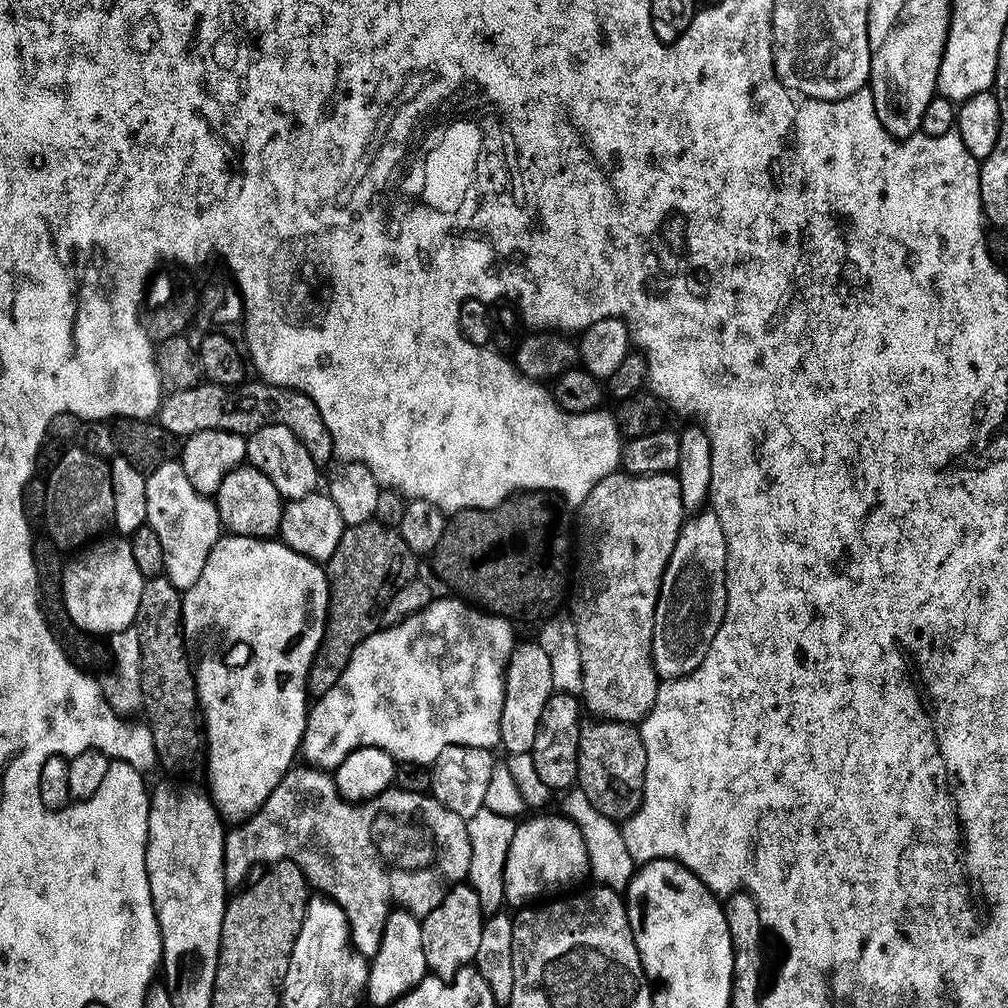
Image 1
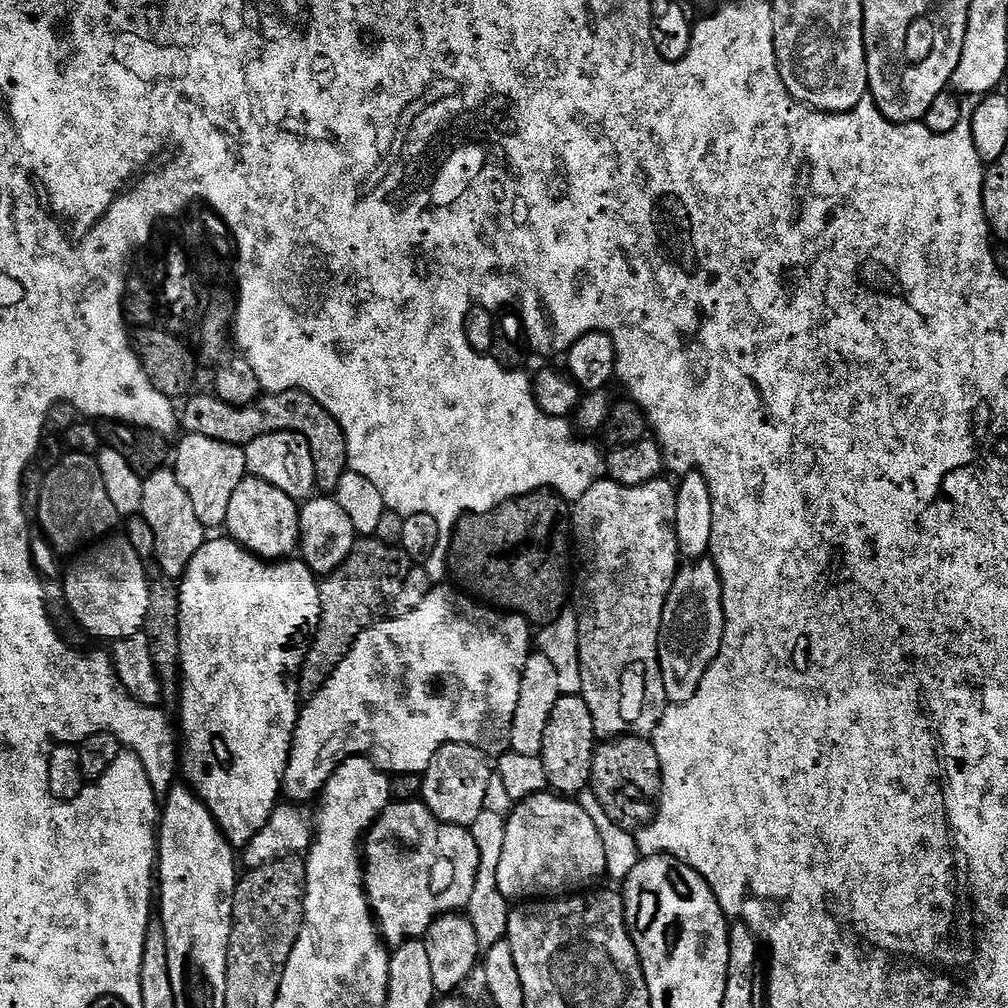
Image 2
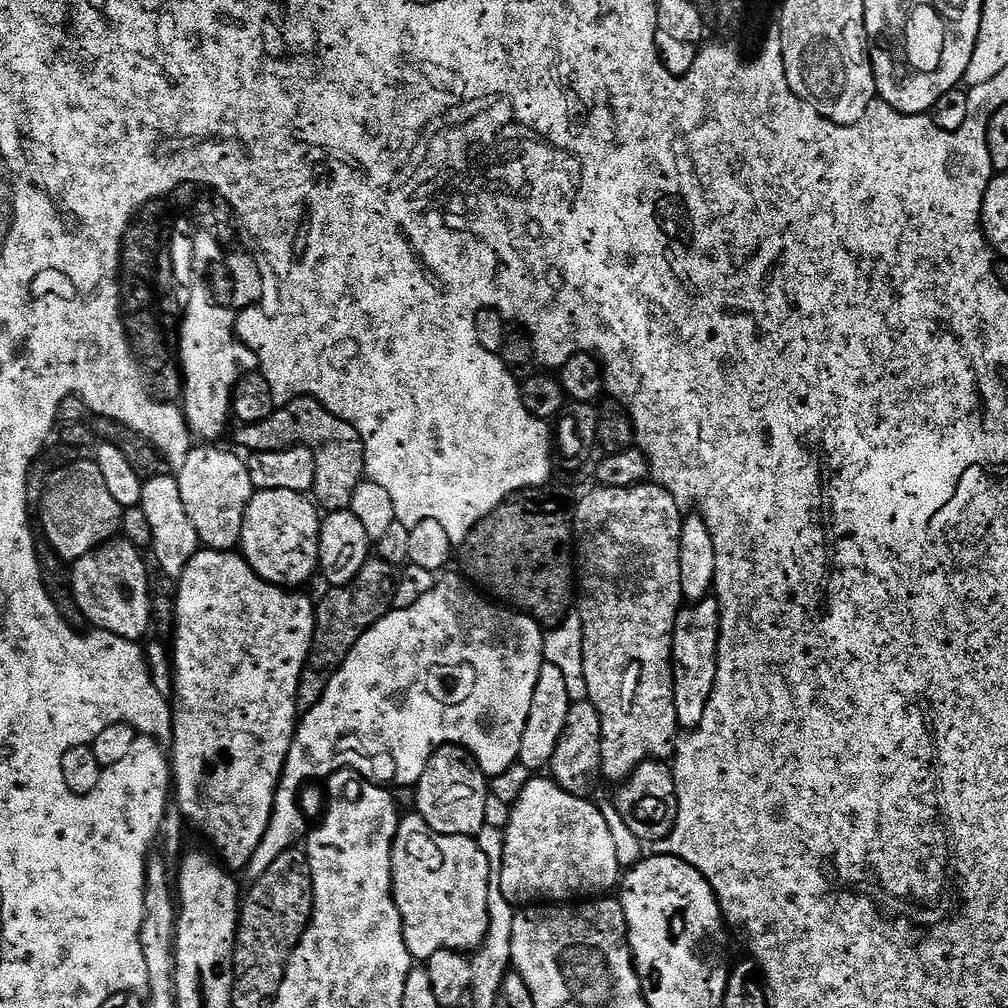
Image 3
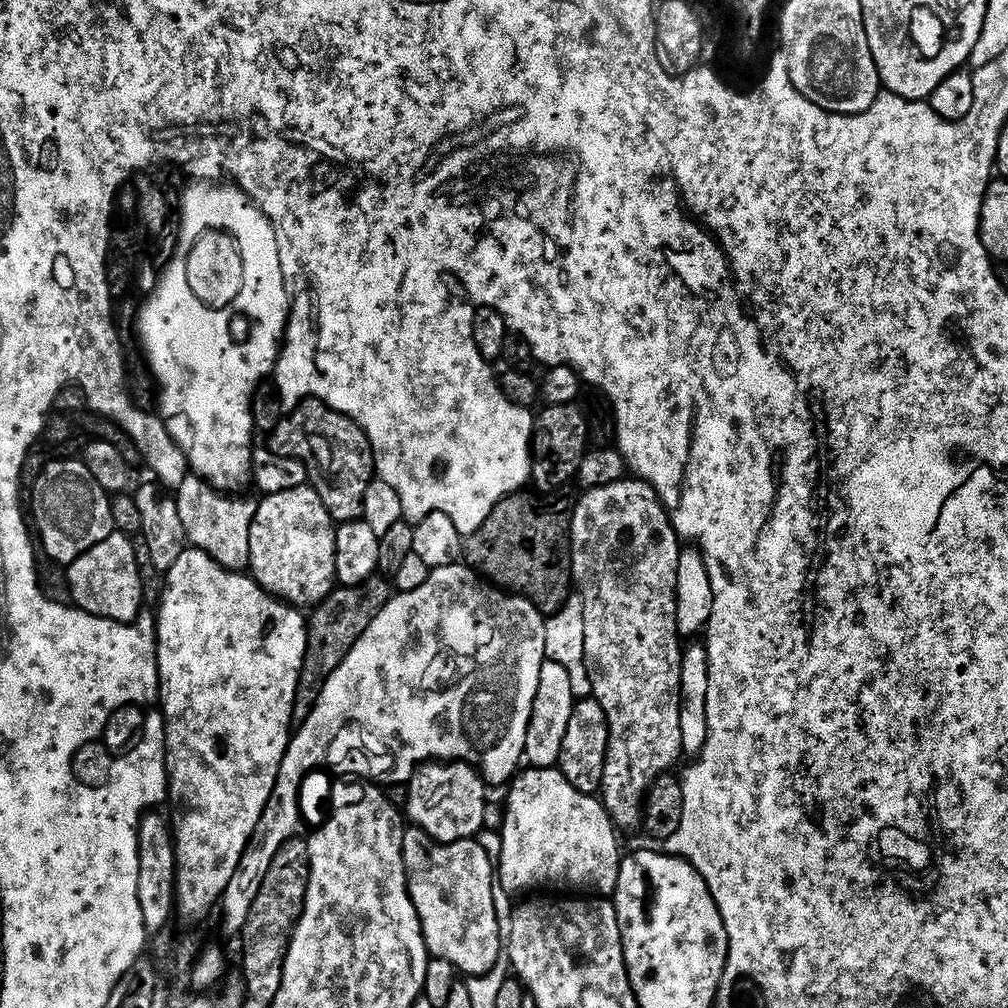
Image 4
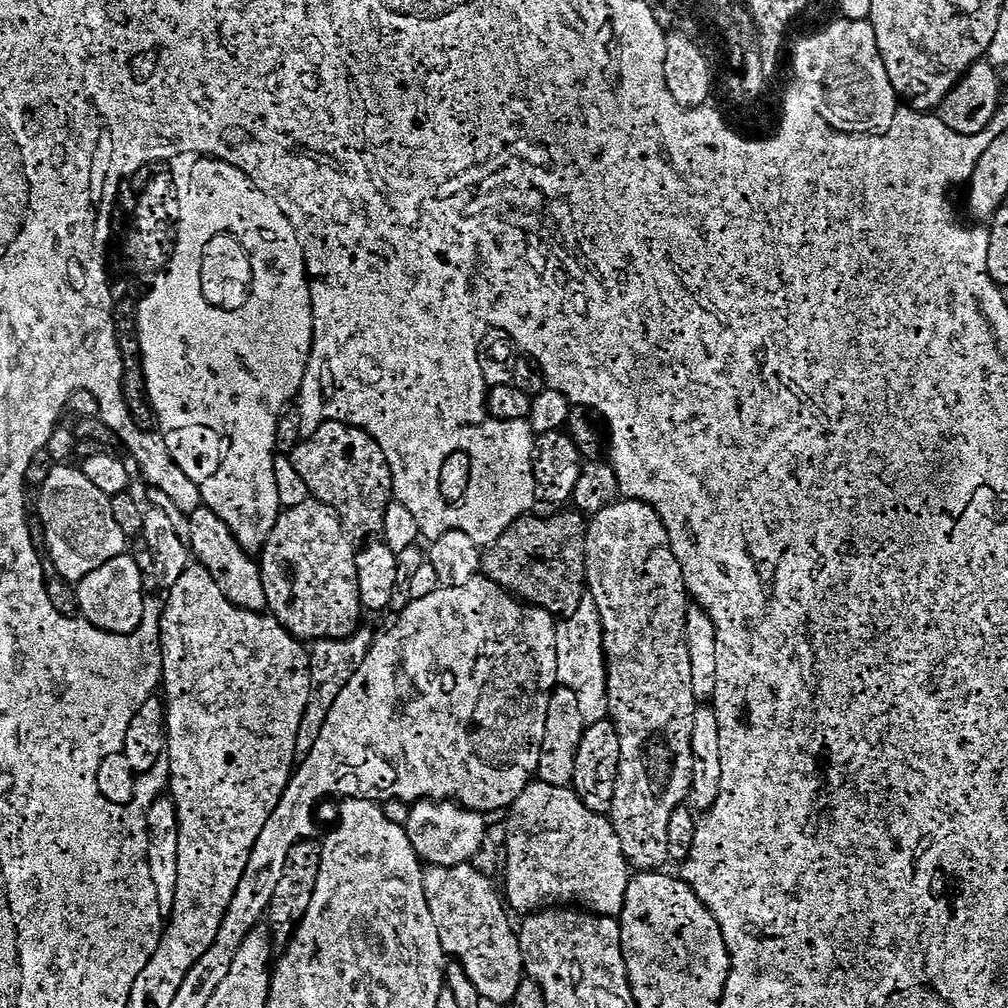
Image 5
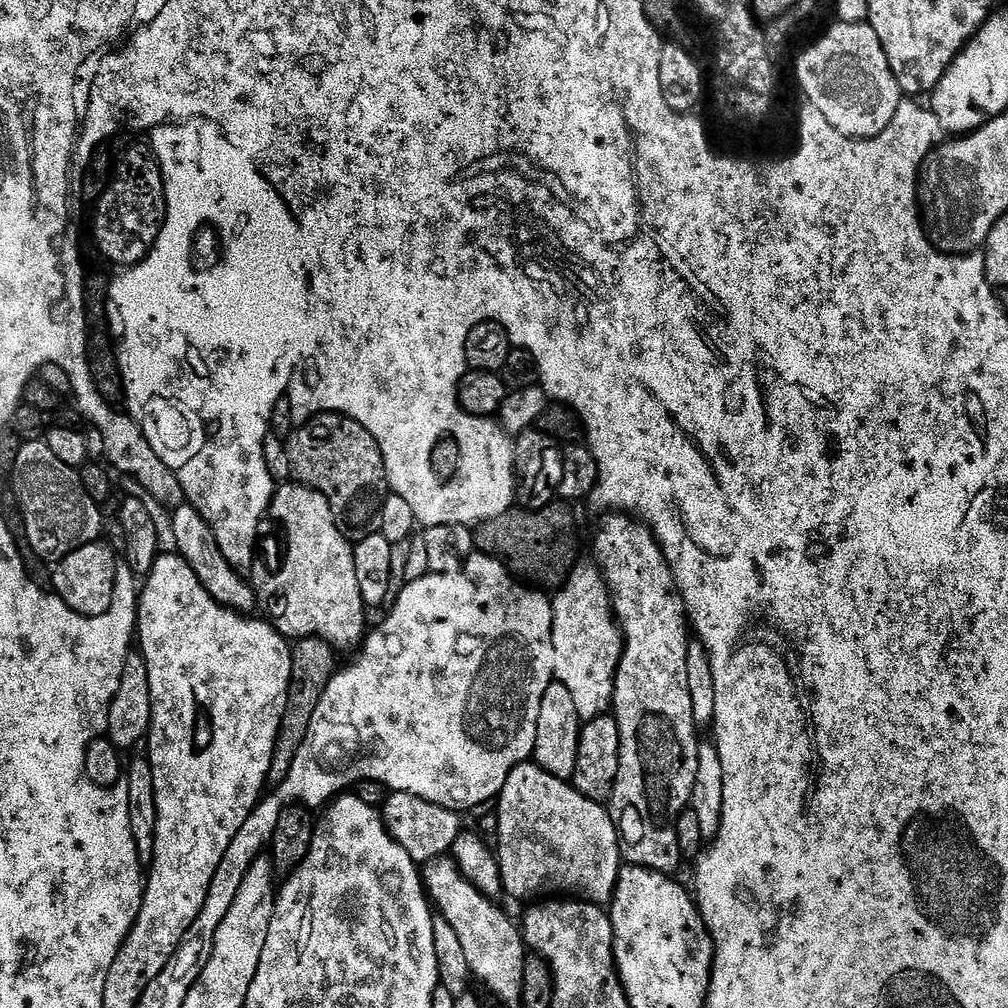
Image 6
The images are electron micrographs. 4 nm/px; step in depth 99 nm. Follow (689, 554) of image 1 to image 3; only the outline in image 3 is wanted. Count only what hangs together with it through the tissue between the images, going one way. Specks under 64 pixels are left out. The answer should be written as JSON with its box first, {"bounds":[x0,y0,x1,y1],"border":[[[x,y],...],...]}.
{"bounds":[672,598,720,730],"border":[[[705,598],[681,607],[672,635],[674,710],[677,725],[681,729],[691,730],[702,722],[702,714],[706,714],[706,706],[718,678],[719,654],[720,604],[716,599]]]}

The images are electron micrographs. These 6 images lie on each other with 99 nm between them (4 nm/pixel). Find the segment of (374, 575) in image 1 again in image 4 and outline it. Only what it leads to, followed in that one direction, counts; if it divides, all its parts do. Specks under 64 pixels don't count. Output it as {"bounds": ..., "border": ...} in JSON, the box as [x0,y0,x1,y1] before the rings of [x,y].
{"bounds":[294,583,388,729],"border":[[[373,583],[367,589],[368,597],[364,600],[364,605],[357,612],[344,612],[337,620],[320,620],[308,629],[308,657],[304,660],[304,676],[300,680],[300,689],[296,695],[296,709],[294,710],[294,724],[297,729],[310,726],[310,718],[316,709],[316,703],[320,700],[320,695],[324,689],[324,684],[332,676],[337,675],[338,669],[344,663],[344,657],[352,651],[352,647],[357,640],[363,636],[373,619],[375,604],[383,605],[384,599],[388,596],[388,588],[384,584]]]}

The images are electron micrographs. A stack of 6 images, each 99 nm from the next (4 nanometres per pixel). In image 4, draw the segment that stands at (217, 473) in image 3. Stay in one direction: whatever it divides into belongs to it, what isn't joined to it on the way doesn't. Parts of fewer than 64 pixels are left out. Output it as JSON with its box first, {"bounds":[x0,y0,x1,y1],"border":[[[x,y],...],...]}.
{"bounds":[175,474,257,573],"border":[[[190,474],[175,495],[178,515],[182,520],[187,543],[197,552],[205,552],[229,572],[243,573],[250,558],[250,530],[257,505],[244,498],[233,498],[211,488],[206,481]]]}

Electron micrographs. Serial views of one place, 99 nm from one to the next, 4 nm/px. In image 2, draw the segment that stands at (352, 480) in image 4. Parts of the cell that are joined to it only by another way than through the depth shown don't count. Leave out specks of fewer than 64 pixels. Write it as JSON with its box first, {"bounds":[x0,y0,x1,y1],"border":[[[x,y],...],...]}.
{"bounds":[240,392,349,493],"border":[[[305,392],[264,394],[256,403],[244,408],[244,432],[240,432],[240,440],[247,440],[250,443],[256,438],[262,438],[275,432],[297,432],[308,439],[310,450],[314,454],[319,487],[325,493],[335,493],[345,472],[349,471],[346,434],[342,426],[338,426],[336,419]]]}

